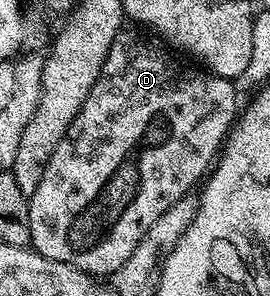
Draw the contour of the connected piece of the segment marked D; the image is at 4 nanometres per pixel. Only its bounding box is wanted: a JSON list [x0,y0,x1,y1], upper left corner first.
[28,31,239,277]

